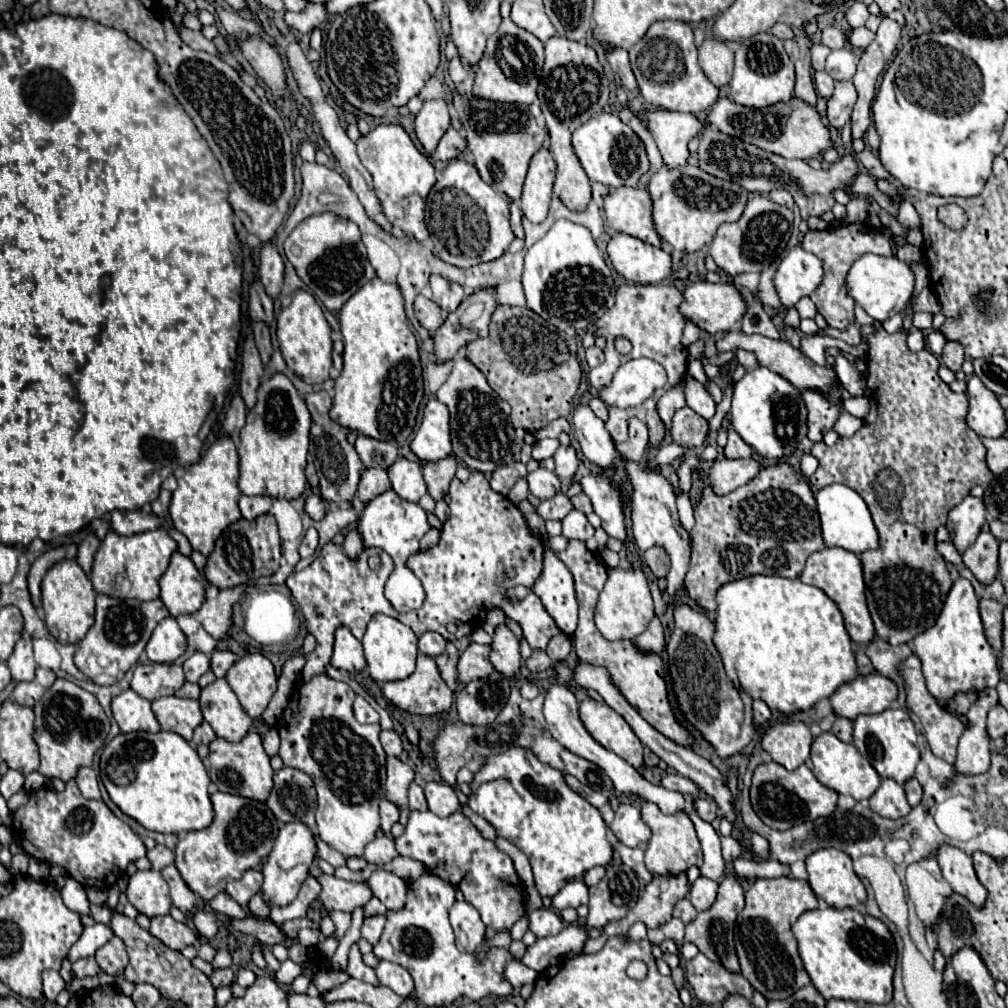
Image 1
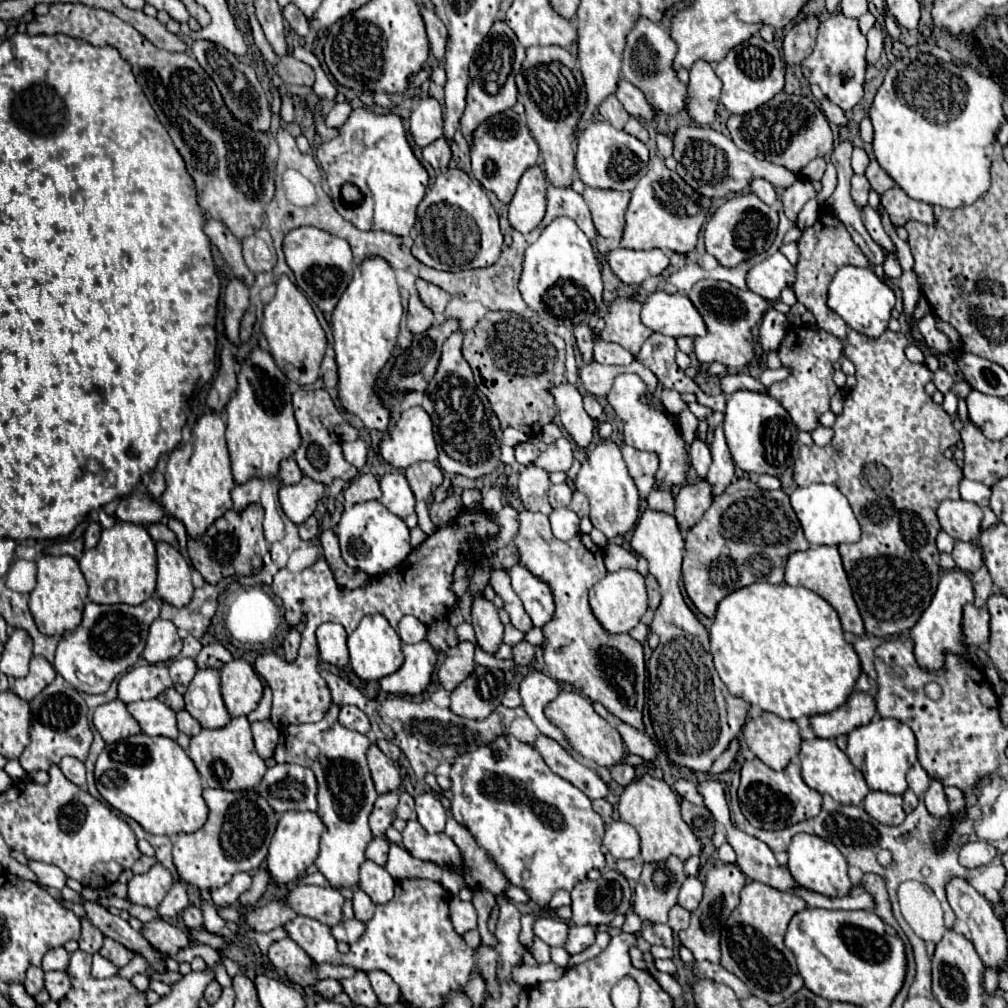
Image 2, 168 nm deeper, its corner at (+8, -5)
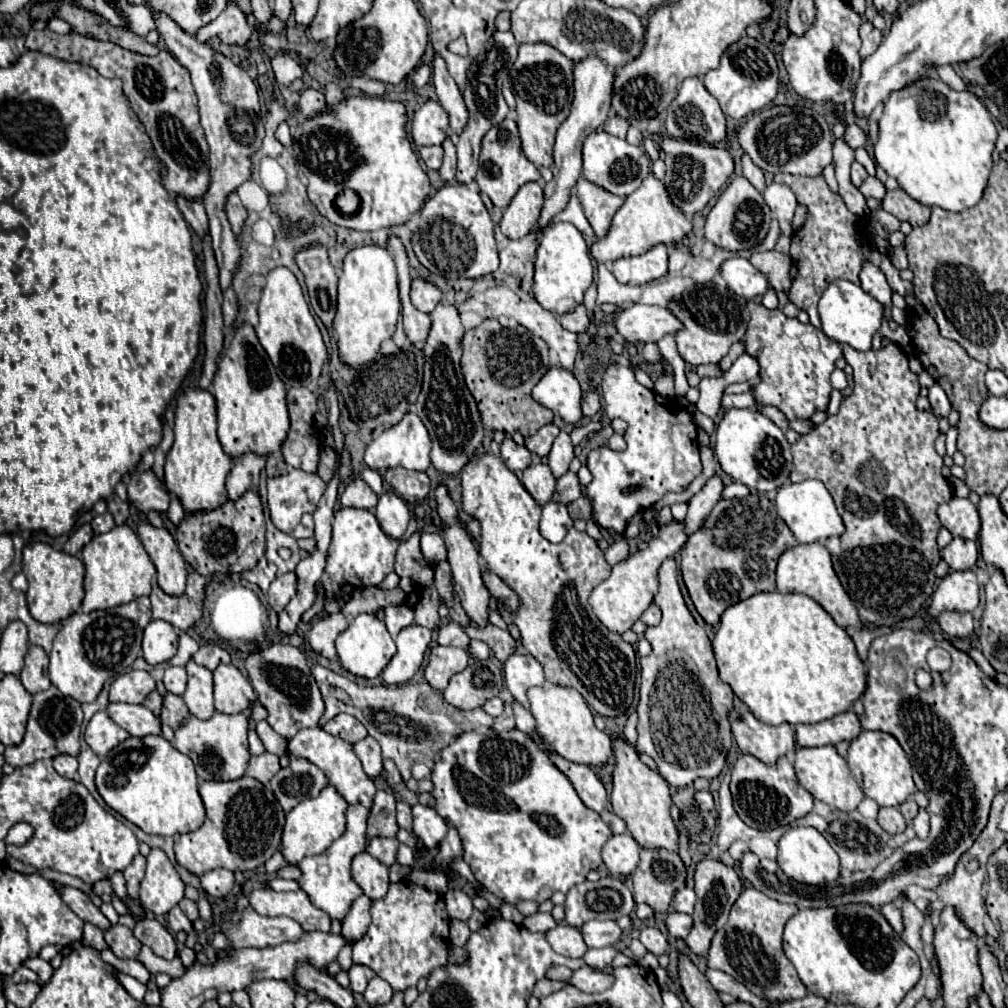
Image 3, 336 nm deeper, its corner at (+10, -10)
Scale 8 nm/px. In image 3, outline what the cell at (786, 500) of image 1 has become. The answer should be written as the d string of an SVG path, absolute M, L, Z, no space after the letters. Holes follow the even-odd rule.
M748 494L742 500L720 500L706 524L688 538L680 564L688 594L704 622L716 628L722 612L732 604L758 592L774 592L778 556L794 544L798 544L794 534L782 524L768 498Z

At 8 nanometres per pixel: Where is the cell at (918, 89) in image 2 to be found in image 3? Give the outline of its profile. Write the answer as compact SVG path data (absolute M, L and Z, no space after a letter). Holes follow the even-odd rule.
M926 76L926 80L918 80L918 84L906 88L906 92L892 92L878 124L880 138L874 146L876 164L882 166L888 176L896 178L908 196L930 208L940 206L950 212L962 212L980 202L992 170L992 150L998 132L990 112L972 92L950 90L940 78Z

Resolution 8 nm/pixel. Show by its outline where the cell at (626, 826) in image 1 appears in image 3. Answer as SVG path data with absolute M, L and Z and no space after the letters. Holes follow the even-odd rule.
M626 832L612 836L602 848L602 860L612 876L630 876L638 866L638 850L636 840Z

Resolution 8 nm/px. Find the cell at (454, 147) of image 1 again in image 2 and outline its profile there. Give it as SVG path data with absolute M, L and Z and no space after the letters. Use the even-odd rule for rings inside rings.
M440 137L440 139L436 139L434 143L426 145L426 147L422 149L422 155L424 155L424 159L426 159L436 171L444 171L444 169L448 167L448 163L450 163L452 151L450 151L448 141L446 141L444 137Z

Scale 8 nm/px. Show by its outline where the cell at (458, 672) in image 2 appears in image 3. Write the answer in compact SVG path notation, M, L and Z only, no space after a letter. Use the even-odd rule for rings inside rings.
M434 646L428 656L428 666L424 676L428 684L436 690L444 690L448 680L468 666L468 654L464 648L454 646Z

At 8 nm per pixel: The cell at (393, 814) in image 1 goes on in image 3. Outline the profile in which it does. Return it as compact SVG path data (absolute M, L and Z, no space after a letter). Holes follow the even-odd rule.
M378 790L368 814L368 830L366 836L368 838L376 838L376 836L396 836L398 832L398 824L396 824L396 800L390 792Z

